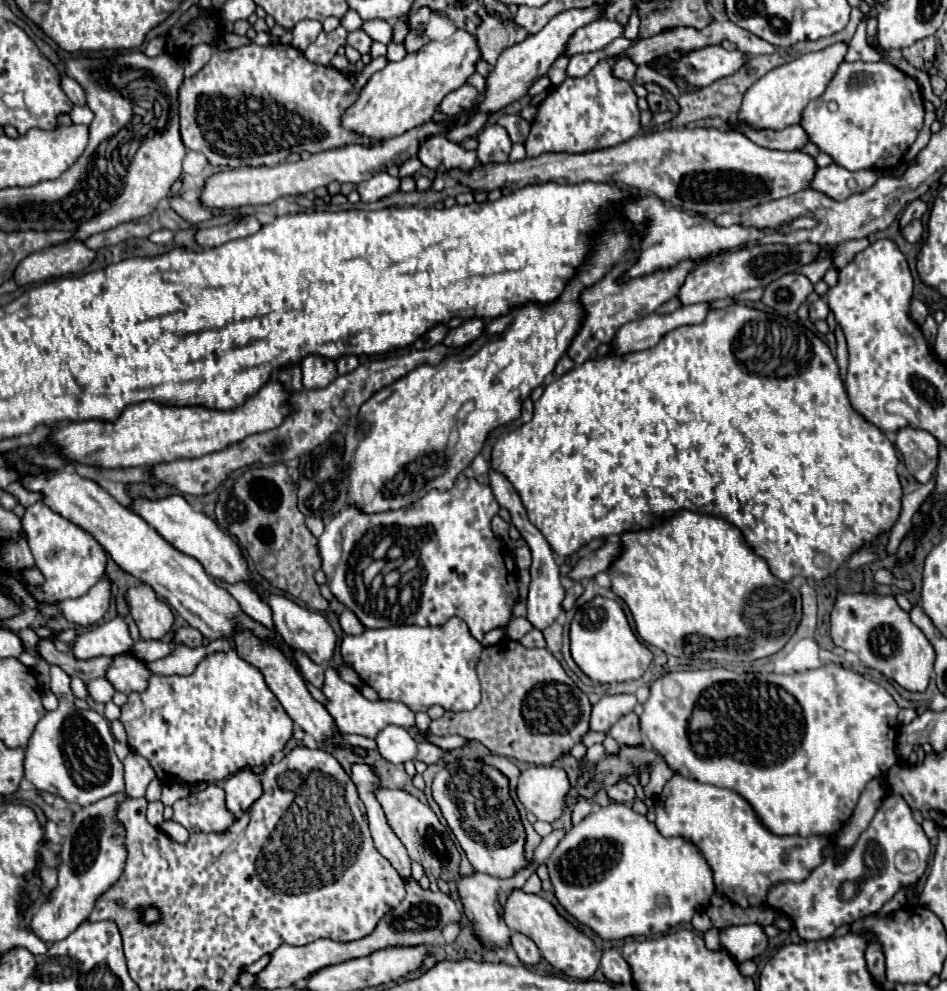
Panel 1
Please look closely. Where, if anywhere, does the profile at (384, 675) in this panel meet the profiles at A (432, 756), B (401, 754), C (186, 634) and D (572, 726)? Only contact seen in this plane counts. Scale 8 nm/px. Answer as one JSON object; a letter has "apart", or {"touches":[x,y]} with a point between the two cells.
{"A":"apart","B":"apart","C":"apart","D":{"touches":[479,688]}}

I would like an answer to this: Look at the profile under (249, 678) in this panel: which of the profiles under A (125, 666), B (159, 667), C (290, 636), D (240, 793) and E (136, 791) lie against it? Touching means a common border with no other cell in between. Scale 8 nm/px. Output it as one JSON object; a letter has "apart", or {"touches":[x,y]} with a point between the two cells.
{"A":{"touches":[145,689]},"B":{"touches":[164,674]},"C":"apart","D":{"touches":[238,771]},"E":{"touches":[146,761]}}

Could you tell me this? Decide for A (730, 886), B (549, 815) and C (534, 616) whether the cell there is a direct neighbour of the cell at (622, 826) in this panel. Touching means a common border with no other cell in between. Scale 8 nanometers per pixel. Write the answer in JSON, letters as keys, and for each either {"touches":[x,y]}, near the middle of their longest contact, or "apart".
{"A":{"touches":[694,845]},"B":"apart","C":"apart"}

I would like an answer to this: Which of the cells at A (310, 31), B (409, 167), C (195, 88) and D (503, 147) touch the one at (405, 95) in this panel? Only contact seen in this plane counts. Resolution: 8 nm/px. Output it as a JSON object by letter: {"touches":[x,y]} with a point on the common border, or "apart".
{"A":"apart","B":"apart","C":{"touches":[353,129]},"D":"apart"}

